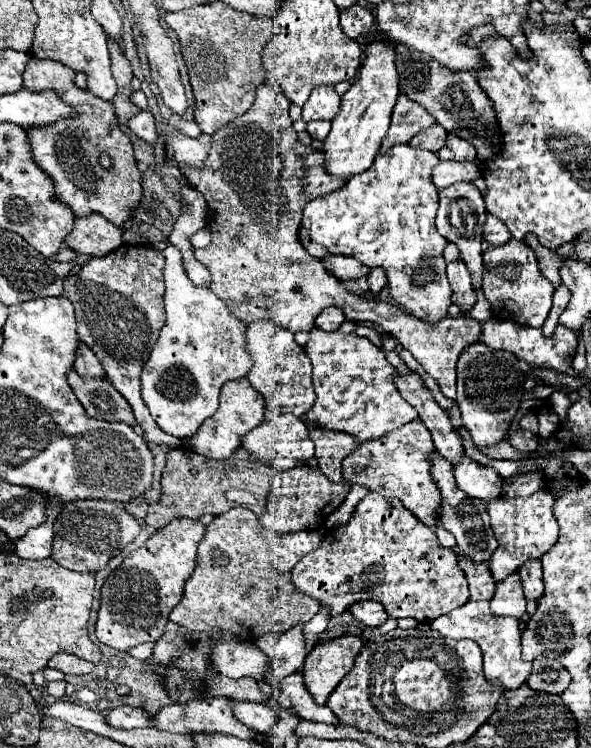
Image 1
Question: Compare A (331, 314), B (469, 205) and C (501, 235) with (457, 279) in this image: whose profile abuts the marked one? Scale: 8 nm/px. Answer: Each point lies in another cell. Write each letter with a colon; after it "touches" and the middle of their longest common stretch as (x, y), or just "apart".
A: apart
B: touches (468, 271)
C: apart

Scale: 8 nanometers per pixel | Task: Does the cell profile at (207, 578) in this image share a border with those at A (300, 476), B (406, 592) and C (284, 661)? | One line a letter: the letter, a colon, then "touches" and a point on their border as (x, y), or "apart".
A: touches (273, 531)
B: touches (294, 566)
C: touches (278, 633)

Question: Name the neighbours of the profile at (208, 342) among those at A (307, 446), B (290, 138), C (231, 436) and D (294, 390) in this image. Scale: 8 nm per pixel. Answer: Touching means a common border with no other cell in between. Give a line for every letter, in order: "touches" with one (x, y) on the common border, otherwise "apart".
A: apart
B: touches (226, 306)
C: touches (217, 407)
D: touches (248, 350)

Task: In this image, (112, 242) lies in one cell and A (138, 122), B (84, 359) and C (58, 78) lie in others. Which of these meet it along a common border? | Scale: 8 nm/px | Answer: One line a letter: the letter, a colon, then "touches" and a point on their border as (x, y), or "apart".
A: apart
B: apart
C: touches (102, 217)

